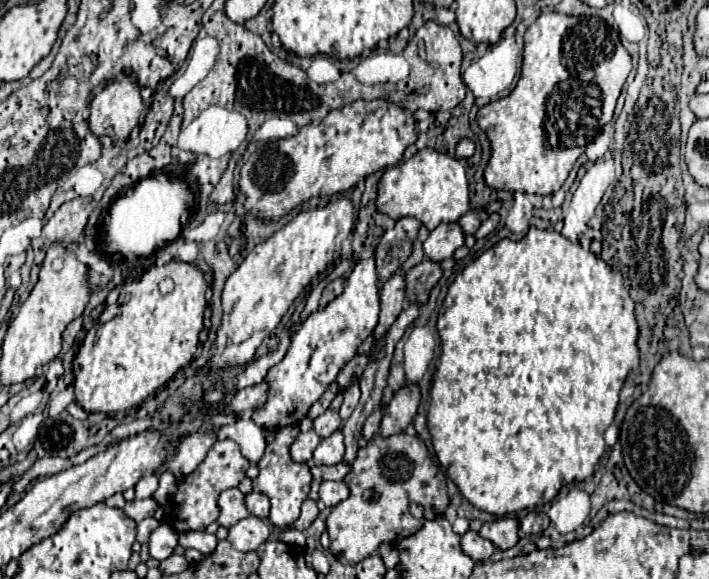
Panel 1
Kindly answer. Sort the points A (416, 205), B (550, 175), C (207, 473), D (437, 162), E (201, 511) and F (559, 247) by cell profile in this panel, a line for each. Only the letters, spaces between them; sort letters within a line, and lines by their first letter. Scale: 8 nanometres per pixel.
A D
B
C E
F

